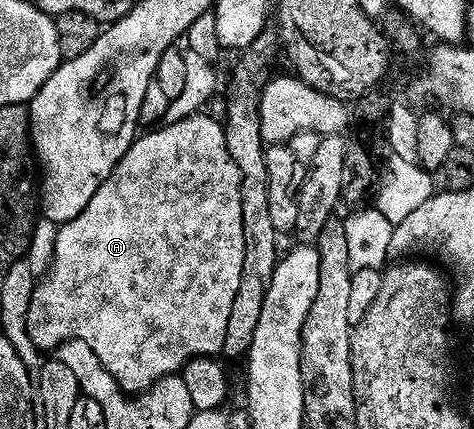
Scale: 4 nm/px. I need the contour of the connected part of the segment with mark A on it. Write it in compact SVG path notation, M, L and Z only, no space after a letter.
M207 113L192 115L180 123L160 126L152 135L136 138L125 157L113 169L113 173L97 189L97 197L89 201L85 213L73 221L62 224L55 236L55 258L49 274L33 293L33 305L29 305L29 337L40 353L58 352L62 343L70 339L85 341L93 353L105 365L105 369L119 386L128 393L148 391L155 383L179 375L189 360L199 355L219 357L223 354L225 333L229 330L229 313L233 313L233 301L237 301L237 289L241 289L241 269L245 269L245 225L241 217L241 173L229 157L227 133L222 122L210 119Z

